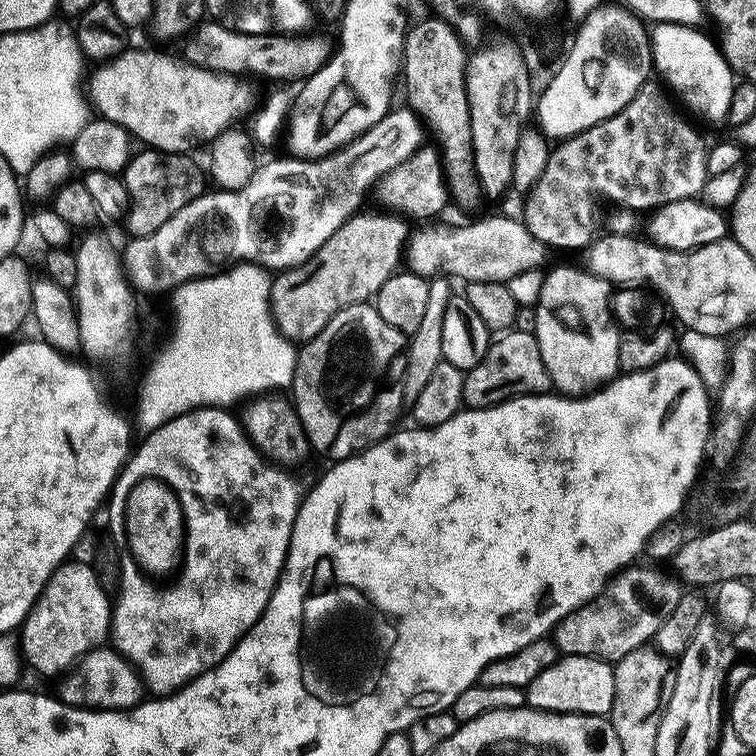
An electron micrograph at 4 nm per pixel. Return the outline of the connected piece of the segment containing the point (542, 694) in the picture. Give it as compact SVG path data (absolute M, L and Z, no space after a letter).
M561 655L549 666L544 668L530 682L526 689L526 704L529 708L537 708L543 712L577 712L579 716L607 717L612 711L614 702L614 668L607 660L595 660L593 656L565 656Z

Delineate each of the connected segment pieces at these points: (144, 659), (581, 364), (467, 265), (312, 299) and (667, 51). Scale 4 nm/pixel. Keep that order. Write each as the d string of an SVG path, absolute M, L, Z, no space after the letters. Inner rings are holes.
M220 406L195 408L193 412L187 412L162 426L158 426L158 430L147 433L143 437L144 441L141 442L140 449L136 453L133 451L120 469L119 476L128 476L128 474L138 474L138 476L140 474L162 474L162 476L146 476L144 482L156 482L156 484L164 486L164 490L168 490L168 494L172 494L172 498L176 500L178 516L180 516L180 538L178 538L178 554L176 554L174 564L170 568L166 568L166 570L140 570L140 578L170 578L170 582L164 582L164 584L146 584L146 586L150 586L152 592L170 592L170 598L166 598L166 602L156 604L158 608L152 606L154 614L130 614L130 610L128 610L126 616L118 616L118 620L112 620L110 625L110 640L116 651L139 672L143 687L147 691L149 688L152 691L149 693L156 698L170 696L172 693L177 692L178 689L186 687L191 680L215 668L216 665L221 664L232 653L236 643L254 627L258 622L258 618L266 610L266 606L272 597L272 592L283 573L284 561L288 559L292 527L296 521L297 511L302 503L301 493L296 493L296 484L288 477L291 475L287 471L273 466L257 452L256 447L248 439L248 435L244 432L237 417L235 415L231 416L228 412L231 411L225 410ZM192 482L194 482L196 488L200 488L200 512L194 512L194 510L190 510L190 506L186 506L182 490L180 490L180 486L192 486Z
M556 268L552 273L549 271L540 295L540 303L534 308L534 335L542 350L542 362L546 362L546 370L552 379L552 388L569 398L580 398L605 387L617 379L620 372L618 346L622 332L614 323L612 314L610 301L614 295L613 285L593 272L580 268Z
M488 216L485 220L478 220L469 228L451 228L448 224L436 224L440 222L428 222L416 233L409 235L406 240L406 268L409 272L417 272L425 278L436 278L440 271L448 276L461 276L464 282L473 280L498 280L507 282L531 268L540 268L543 265L546 249L530 230L525 228L519 219L511 220L508 216Z
M383 214L384 216L360 215L353 215L345 222L305 264L281 271L273 279L270 297L272 318L276 321L276 329L285 339L293 342L312 340L324 329L326 322L330 322L330 318L338 314L340 308L371 301L382 286L382 282L386 282L386 278L390 278L392 273L397 271L399 264L396 263L399 260L401 263L402 245L406 240L405 221L390 214Z
M674 22L657 23L650 34L653 65L694 113L712 122L723 121L730 108L736 78L719 45L700 30Z

